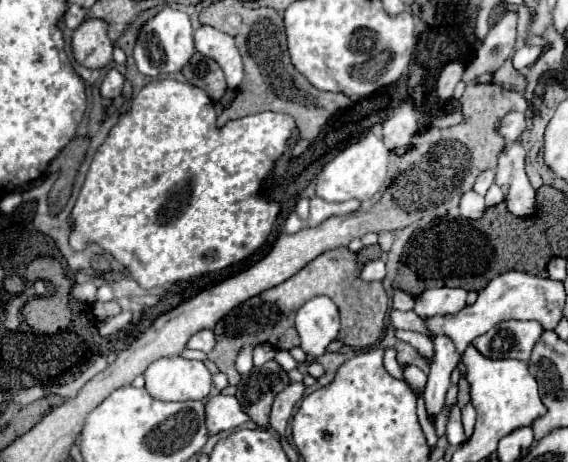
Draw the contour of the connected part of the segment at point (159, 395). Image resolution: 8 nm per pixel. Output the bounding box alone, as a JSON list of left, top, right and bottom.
[144,356,212,402]

